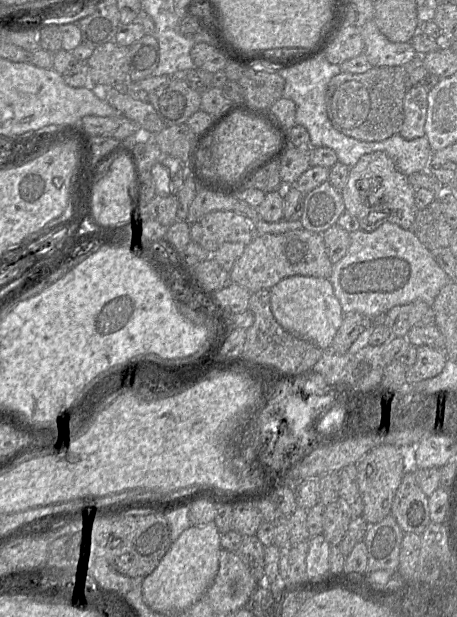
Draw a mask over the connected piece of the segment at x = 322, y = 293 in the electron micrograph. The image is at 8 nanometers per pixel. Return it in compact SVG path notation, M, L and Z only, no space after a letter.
M303 275L286 277L270 289L270 302L276 321L286 331L313 343L322 351L330 349L345 313L329 279Z

